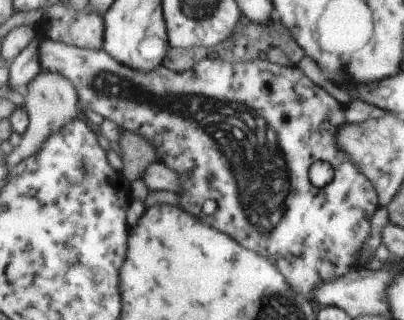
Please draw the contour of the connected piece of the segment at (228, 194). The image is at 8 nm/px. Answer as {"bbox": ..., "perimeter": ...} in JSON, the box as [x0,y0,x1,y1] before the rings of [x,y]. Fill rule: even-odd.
{"bbox":[40,38,380,298],"perimeter":[[[48,38],[42,40],[40,52],[43,70],[65,74],[76,87],[84,110],[94,110],[94,112],[105,116],[106,119],[119,124],[124,131],[138,132],[140,136],[146,138],[146,143],[151,144],[156,149],[157,160],[166,163],[168,168],[178,173],[181,180],[181,188],[183,189],[178,196],[179,202],[184,209],[202,222],[208,223],[218,230],[226,232],[226,234],[232,234],[232,238],[236,238],[242,246],[248,246],[248,248],[256,250],[258,254],[262,254],[266,258],[272,258],[272,262],[284,272],[284,276],[292,284],[291,287],[296,288],[297,293],[312,298],[315,290],[323,284],[335,281],[337,278],[343,277],[353,268],[357,267],[361,251],[364,245],[367,244],[367,240],[371,237],[371,220],[380,207],[379,194],[372,181],[360,172],[360,169],[351,161],[348,154],[338,146],[337,134],[339,133],[339,128],[345,123],[345,106],[338,102],[332,94],[328,95],[328,92],[322,86],[314,84],[300,68],[268,62],[268,59],[252,59],[250,62],[232,62],[218,56],[217,58],[204,57],[192,70],[185,70],[184,72],[172,70],[163,64],[158,65],[154,70],[144,72],[134,70],[132,67],[118,62],[105,49],[97,51],[76,45],[69,45],[60,41],[53,41]],[[272,130],[278,134],[278,142],[272,142]],[[319,160],[327,160],[335,170],[334,180],[324,188],[314,188],[314,184],[310,182],[310,166]],[[206,200],[214,200],[217,203],[216,211],[211,216],[207,216],[202,212],[202,204]]]}

